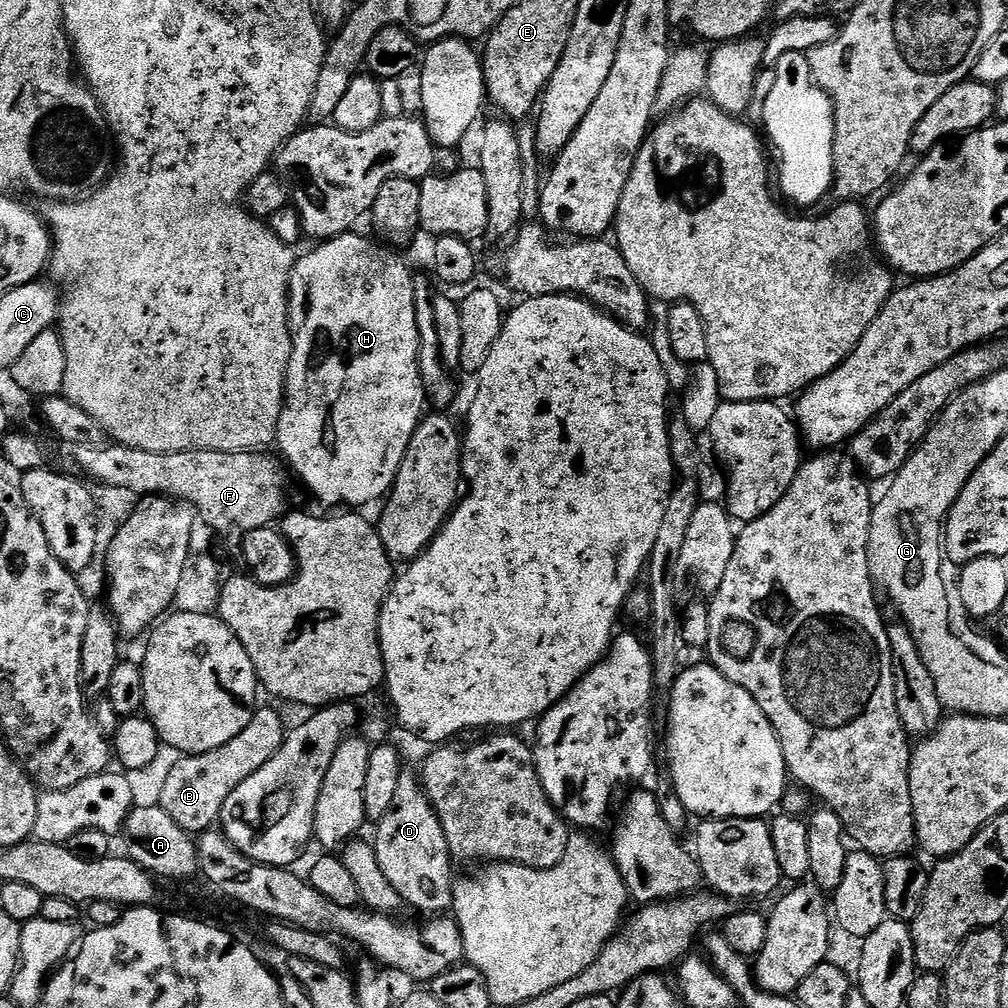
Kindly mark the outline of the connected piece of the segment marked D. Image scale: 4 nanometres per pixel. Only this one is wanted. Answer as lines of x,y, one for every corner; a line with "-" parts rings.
401,771
394,802
375,828
374,847
378,866
382,866
382,874
386,874
401,901
407,907
409,904
420,912
428,912
424,914
447,913
452,908
454,861
442,830
442,822
428,801
424,785
415,771

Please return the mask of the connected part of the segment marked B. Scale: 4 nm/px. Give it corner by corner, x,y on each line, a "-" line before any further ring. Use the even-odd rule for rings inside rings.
257,707
249,725
220,749
181,755
174,770
170,770
166,777
159,808
189,834
209,831
219,821
222,806
226,806
226,798
230,798
230,794
234,794
234,790
238,790
238,786
242,786
250,774
258,774
258,770
262,770
262,766
274,758
285,735
283,718
272,708

